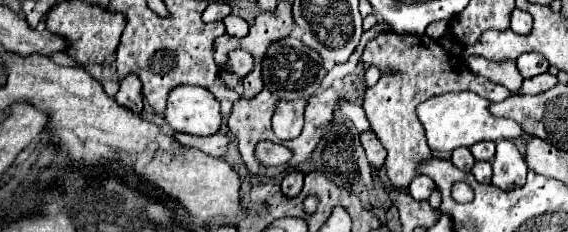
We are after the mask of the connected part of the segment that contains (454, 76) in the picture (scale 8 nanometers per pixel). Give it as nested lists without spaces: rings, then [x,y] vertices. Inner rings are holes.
[[[383,30],[377,38],[373,38],[361,56],[363,62],[375,64],[381,70],[381,78],[375,86],[365,90],[363,98],[363,110],[367,114],[367,120],[371,124],[371,132],[381,140],[381,144],[387,150],[385,158],[385,170],[395,188],[407,188],[411,180],[417,176],[417,166],[431,158],[431,150],[427,146],[427,140],[423,136],[423,126],[417,120],[415,106],[423,100],[445,94],[445,92],[463,92],[473,90],[477,82],[479,96],[501,102],[509,96],[509,90],[489,82],[487,78],[475,76],[467,64],[461,58],[455,58],[453,54],[445,52],[435,40],[429,40],[423,36],[399,36],[395,32]],[[387,70],[395,70],[393,76],[387,76]]]

